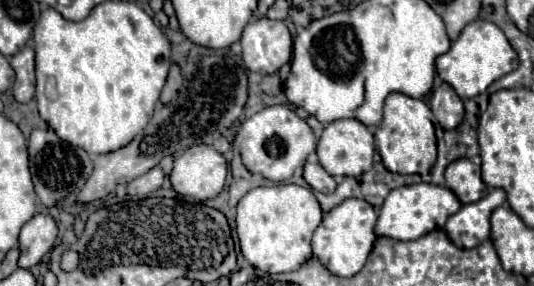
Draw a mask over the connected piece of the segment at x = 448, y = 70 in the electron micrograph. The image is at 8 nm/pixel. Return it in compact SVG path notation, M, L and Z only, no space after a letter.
M486 20L470 22L462 30L460 38L452 42L450 50L436 60L438 76L444 82L448 82L462 100L482 94L494 80L510 74L516 68L518 68L518 56L514 48L508 44L504 32L496 24Z

